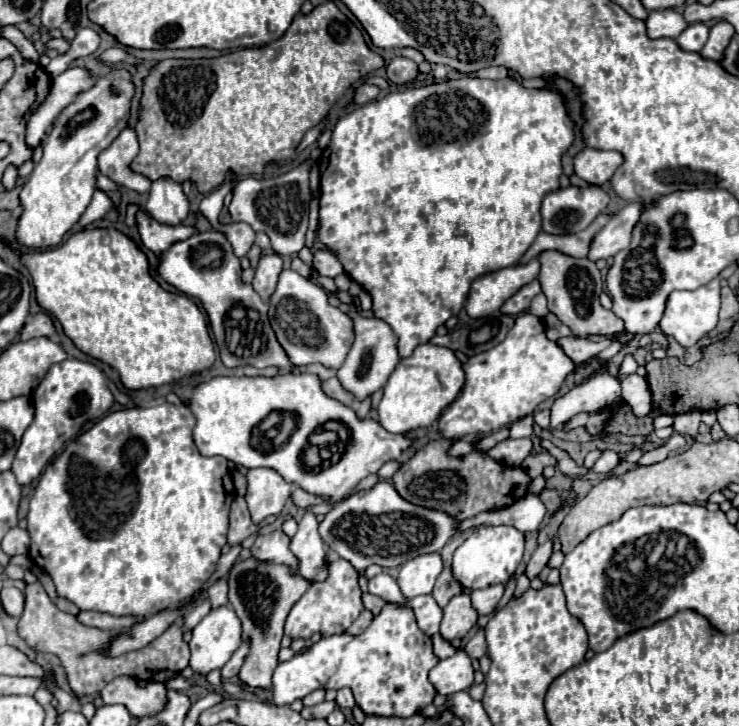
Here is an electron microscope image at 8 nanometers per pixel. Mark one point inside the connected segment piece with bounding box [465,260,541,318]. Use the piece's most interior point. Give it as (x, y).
(488, 293)

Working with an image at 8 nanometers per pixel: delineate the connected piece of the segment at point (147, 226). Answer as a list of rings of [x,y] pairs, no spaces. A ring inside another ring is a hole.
[[[137,212],[137,226],[139,226],[139,234],[141,234],[143,244],[155,254],[163,254],[173,244],[199,234],[199,230],[195,226],[185,226],[185,224],[167,226],[167,224],[153,220],[153,218],[147,218],[145,212]]]

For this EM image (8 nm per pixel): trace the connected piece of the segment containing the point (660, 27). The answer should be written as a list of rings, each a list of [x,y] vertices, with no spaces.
[[[655,10],[645,24],[649,38],[677,38],[689,26],[679,10]]]

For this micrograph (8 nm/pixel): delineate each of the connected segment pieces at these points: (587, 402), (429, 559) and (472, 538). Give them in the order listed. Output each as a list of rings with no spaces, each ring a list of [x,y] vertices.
[[[611,374],[595,376],[589,382],[555,398],[551,406],[551,428],[557,428],[575,414],[597,412],[611,405],[620,396],[621,385],[615,376]]]
[[[421,554],[405,562],[399,570],[397,584],[401,588],[403,598],[411,600],[421,594],[431,594],[437,576],[443,570],[443,562],[439,554]]]
[[[513,526],[475,528],[453,554],[453,574],[465,586],[465,590],[487,588],[491,584],[505,584],[521,562],[523,544],[525,544],[523,534]]]

